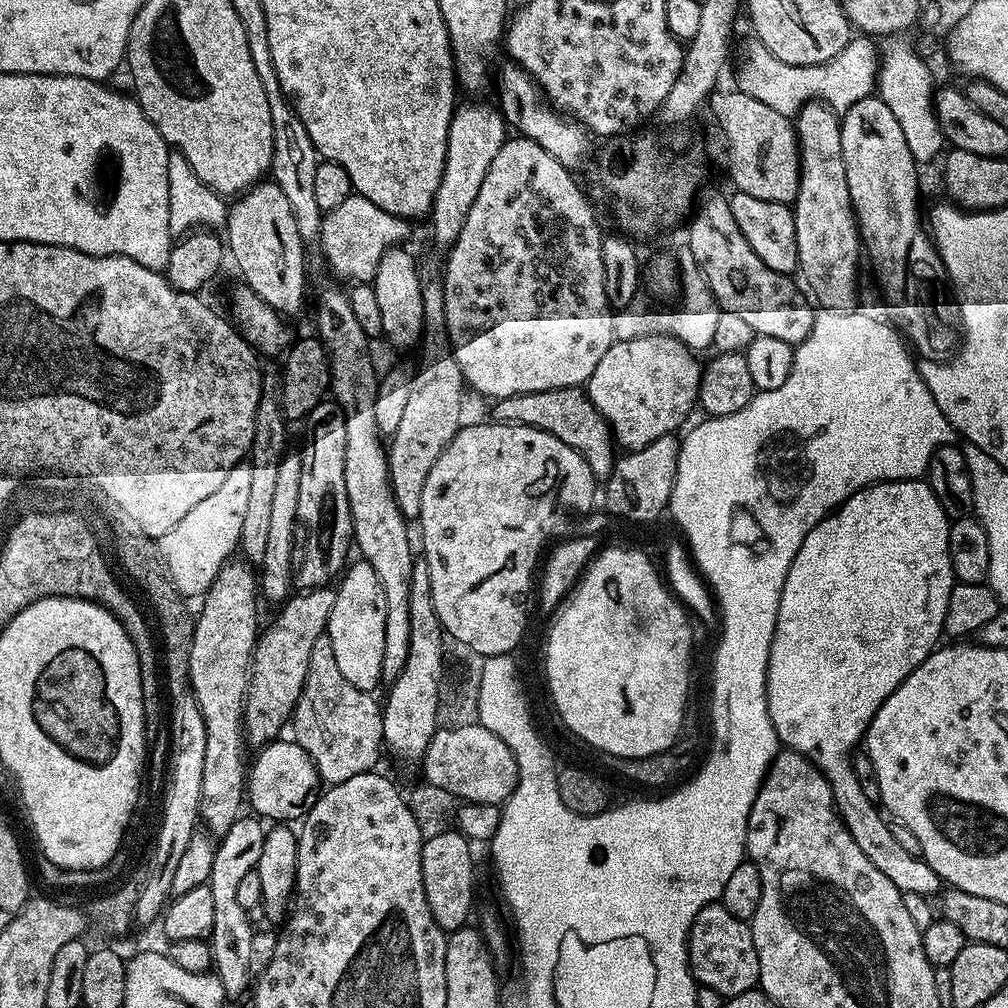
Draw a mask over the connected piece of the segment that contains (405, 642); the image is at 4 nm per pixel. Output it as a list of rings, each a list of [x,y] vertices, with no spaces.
[[[339,283],[324,284],[316,296],[316,328],[319,339],[328,353],[330,369],[330,396],[342,410],[346,418],[346,494],[350,502],[352,515],[352,535],[355,547],[360,547],[359,555],[367,560],[368,565],[378,574],[378,582],[386,598],[386,630],[384,631],[384,649],[382,650],[382,670],[380,679],[385,685],[391,686],[402,674],[402,666],[406,666],[406,654],[410,654],[410,582],[412,581],[412,540],[408,537],[408,524],[396,499],[392,494],[390,478],[388,477],[388,453],[385,441],[378,430],[378,421],[374,415],[374,398],[380,385],[376,364],[372,361],[370,338],[362,330],[354,314],[354,306],[350,306],[350,298],[345,289],[340,289]]]

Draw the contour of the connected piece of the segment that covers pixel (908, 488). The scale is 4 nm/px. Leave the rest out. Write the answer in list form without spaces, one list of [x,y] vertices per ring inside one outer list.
[[[923,479],[888,480],[884,484],[871,484],[868,488],[855,492],[846,503],[831,512],[822,522],[818,522],[818,526],[814,526],[814,530],[810,530],[810,534],[806,534],[806,542],[802,542],[798,554],[794,554],[794,562],[790,562],[790,570],[786,574],[786,582],[782,586],[782,598],[776,615],[776,629],[770,646],[768,673],[766,674],[766,702],[770,710],[770,722],[774,722],[774,730],[778,734],[781,745],[785,749],[805,756],[826,777],[836,803],[836,813],[839,814],[840,821],[846,826],[846,830],[850,830],[850,838],[854,838],[854,842],[858,842],[862,854],[866,854],[866,858],[870,858],[870,862],[874,862],[874,866],[878,866],[878,870],[882,870],[882,874],[886,874],[886,878],[890,878],[890,882],[894,882],[894,886],[899,892],[920,895],[925,898],[932,898],[932,895],[935,897],[941,891],[940,876],[934,874],[932,867],[923,858],[912,856],[898,842],[898,838],[894,838],[892,824],[886,819],[885,813],[877,807],[874,801],[866,798],[866,794],[858,782],[858,774],[854,774],[852,769],[850,757],[857,747],[855,744],[859,740],[861,743],[865,739],[870,722],[874,718],[874,714],[878,714],[882,702],[886,702],[886,698],[890,698],[890,694],[894,694],[894,690],[898,690],[900,683],[941,643],[940,636],[942,637],[944,632],[946,606],[950,606],[950,594],[954,583],[950,550],[948,549],[949,527],[950,517],[944,513],[944,507],[938,502],[932,487]]]

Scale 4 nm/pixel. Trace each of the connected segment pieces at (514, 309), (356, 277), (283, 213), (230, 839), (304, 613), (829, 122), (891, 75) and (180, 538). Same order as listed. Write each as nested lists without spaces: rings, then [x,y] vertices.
[[[516,134],[505,139],[502,150],[498,150],[494,162],[490,162],[490,170],[482,181],[482,190],[478,190],[478,198],[474,198],[474,206],[470,206],[470,214],[466,218],[466,226],[462,226],[462,234],[458,234],[446,256],[444,274],[444,297],[446,298],[446,326],[452,339],[452,349],[456,355],[458,366],[464,375],[464,383],[480,396],[489,396],[495,402],[502,398],[510,398],[514,394],[534,394],[559,388],[578,388],[587,385],[590,374],[594,374],[598,361],[606,350],[617,339],[618,333],[614,323],[614,309],[606,298],[606,282],[602,274],[602,246],[604,236],[600,232],[600,224],[596,221],[596,212],[590,201],[584,197],[582,189],[576,185],[573,173],[554,154],[546,154],[538,142],[528,140]]]
[[[354,194],[338,206],[338,210],[326,212],[320,231],[319,251],[324,251],[332,272],[341,281],[366,284],[376,279],[376,271],[382,258],[392,248],[403,245],[408,236],[409,221],[395,216],[370,202],[364,196]]]
[[[274,182],[253,184],[229,207],[226,221],[226,248],[236,259],[236,268],[240,271],[243,283],[254,290],[270,307],[279,312],[281,317],[296,316],[304,308],[304,291],[308,288],[308,272],[304,269],[304,239],[298,234],[298,226],[294,222],[294,210],[290,210],[290,201],[286,194]]]
[[[241,815],[240,819],[230,826],[230,830],[227,830],[224,836],[219,837],[214,854],[214,870],[210,870],[210,878],[207,883],[210,894],[214,894],[214,926],[210,937],[212,968],[214,975],[222,982],[224,995],[228,998],[242,995],[247,988],[249,991],[254,980],[254,972],[252,976],[252,924],[248,921],[251,920],[250,913],[242,910],[241,904],[238,903],[238,886],[241,884],[243,876],[254,871],[258,858],[262,858],[265,831],[265,825],[255,815]]]
[[[310,588],[293,595],[284,601],[282,611],[276,618],[273,628],[263,629],[257,639],[256,651],[252,654],[252,670],[248,686],[248,697],[244,703],[244,735],[249,745],[263,746],[281,735],[280,727],[289,723],[290,717],[296,711],[296,704],[300,700],[300,691],[306,682],[306,670],[310,662],[310,650],[314,650],[314,642],[325,635],[330,618],[330,610],[334,610],[336,588]]]
[[[813,102],[804,104],[794,118],[796,141],[800,147],[800,181],[798,194],[792,208],[794,230],[798,254],[796,262],[799,275],[804,275],[810,291],[816,295],[821,309],[837,308],[852,310],[856,304],[856,267],[862,260],[862,241],[860,230],[856,227],[856,211],[852,209],[850,186],[846,186],[846,162],[842,159],[841,117],[833,112],[827,104]]]
[[[892,38],[885,44],[888,45],[882,48],[882,55],[878,60],[875,91],[880,100],[890,106],[894,118],[898,118],[898,126],[902,126],[902,135],[906,138],[906,146],[910,146],[910,154],[916,159],[917,165],[924,166],[936,155],[939,157],[946,148],[934,107],[932,72],[928,69],[927,62],[904,41],[904,38]]]
[[[241,462],[230,470],[225,481],[210,494],[209,498],[198,502],[193,510],[178,522],[170,534],[159,537],[161,559],[181,596],[203,597],[217,577],[218,570],[237,551],[249,495],[251,495],[250,466],[247,462]]]

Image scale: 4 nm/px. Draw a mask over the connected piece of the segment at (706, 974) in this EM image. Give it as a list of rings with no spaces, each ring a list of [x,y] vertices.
[[[723,902],[698,910],[698,918],[688,931],[688,968],[699,987],[718,990],[722,997],[753,991],[760,979],[760,963],[749,921],[734,918]]]

